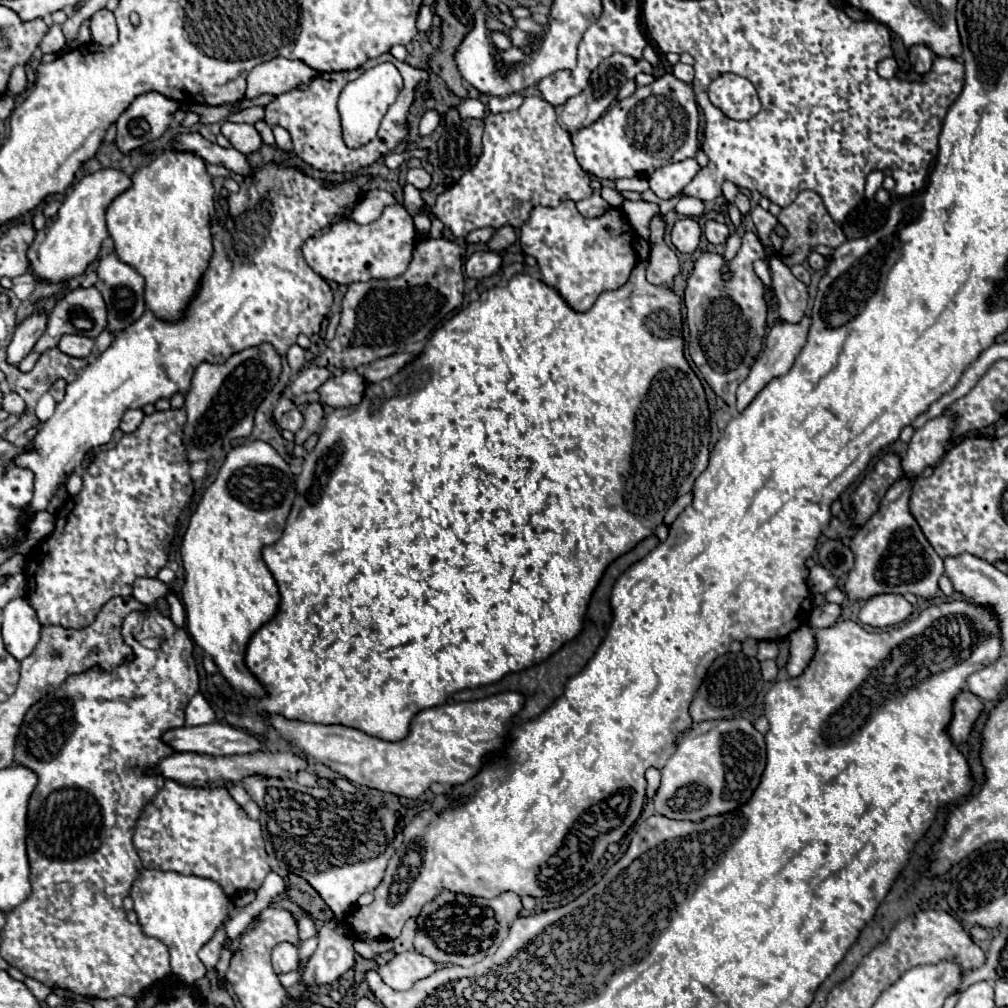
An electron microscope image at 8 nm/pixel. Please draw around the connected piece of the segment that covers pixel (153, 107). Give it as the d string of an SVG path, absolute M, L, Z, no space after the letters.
M160 92L140 94L116 122L116 146L122 152L130 152L160 138L166 132L168 124L172 122L172 114L178 108L180 104L176 100Z

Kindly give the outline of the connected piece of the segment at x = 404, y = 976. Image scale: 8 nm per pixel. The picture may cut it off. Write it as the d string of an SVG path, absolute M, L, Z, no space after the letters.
M402 952L388 960L384 966L378 966L382 980L394 990L408 990L416 980L430 976L436 970L436 964L418 952Z

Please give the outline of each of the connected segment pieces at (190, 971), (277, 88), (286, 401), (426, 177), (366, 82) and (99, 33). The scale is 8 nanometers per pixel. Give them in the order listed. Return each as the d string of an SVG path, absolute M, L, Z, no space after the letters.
M142 870L130 892L134 900L134 912L144 934L164 942L170 950L170 966L178 980L194 984L204 978L206 966L198 958L198 950L214 936L216 928L224 924L232 908L230 898L222 888L208 878L184 876L178 872Z
M274 58L268 62L258 64L250 70L246 82L246 98L252 100L262 94L284 94L292 88L298 88L302 84L308 84L316 72L308 68L300 60L288 60L288 58Z
M282 396L280 400L278 400L278 404L274 406L274 412L272 412L272 418L278 422L280 418L282 418L282 414L284 412L288 412L288 410L292 410L294 408L294 404L292 404L292 400L290 398L286 398L286 396Z
M412 168L412 170L408 170L408 178L406 180L408 180L408 184L412 184L418 190L426 190L430 186L432 178L424 168Z
M378 64L376 68L370 68L364 72L360 78L350 82L350 86L344 86L344 92L338 100L338 112L342 116L342 132L344 132L344 142L350 148L360 148L376 136L380 120L384 112L390 108L390 104L396 100L398 92L402 88L402 76L392 64Z
M106 8L98 10L90 18L90 30L92 30L92 40L102 46L112 46L118 42L118 28L116 28L114 14Z

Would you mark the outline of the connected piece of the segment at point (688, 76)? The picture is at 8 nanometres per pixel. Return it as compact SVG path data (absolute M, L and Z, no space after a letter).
M678 62L678 64L674 66L674 76L676 76L678 80L690 84L692 78L694 78L694 68L692 68L690 64L682 64L682 62Z

